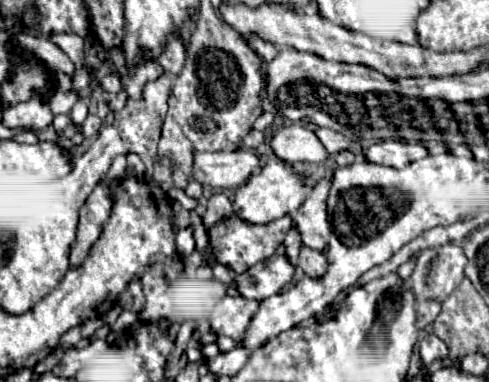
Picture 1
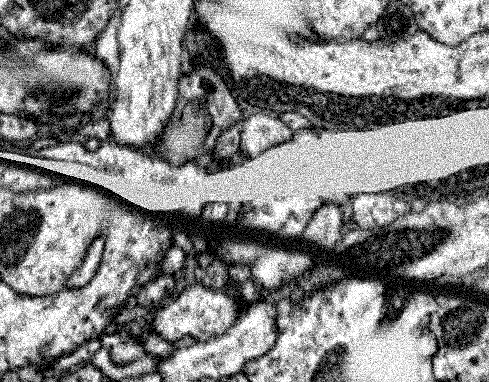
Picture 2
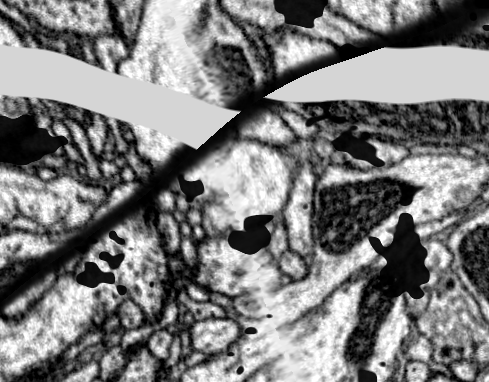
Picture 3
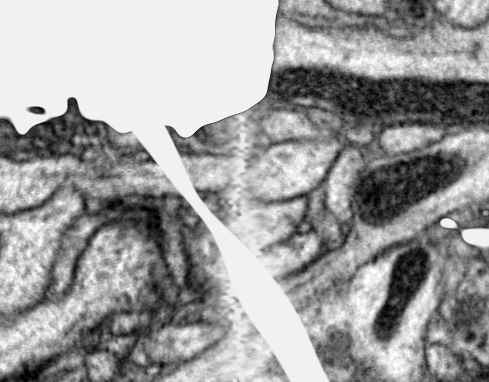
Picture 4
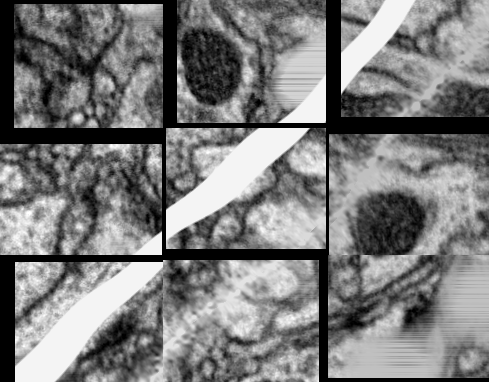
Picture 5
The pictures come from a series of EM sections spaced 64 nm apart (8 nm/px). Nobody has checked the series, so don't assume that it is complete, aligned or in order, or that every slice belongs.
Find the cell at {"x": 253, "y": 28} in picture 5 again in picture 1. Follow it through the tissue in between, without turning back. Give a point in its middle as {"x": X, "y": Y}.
{"x": 268, "y": 51}

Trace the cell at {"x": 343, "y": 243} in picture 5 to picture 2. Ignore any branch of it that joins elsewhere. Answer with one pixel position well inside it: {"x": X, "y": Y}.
{"x": 325, "y": 228}

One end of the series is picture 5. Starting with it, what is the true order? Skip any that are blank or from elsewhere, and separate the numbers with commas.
5, 1, 3, 4, 2

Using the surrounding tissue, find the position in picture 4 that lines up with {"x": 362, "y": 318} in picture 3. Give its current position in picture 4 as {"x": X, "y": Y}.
{"x": 391, "y": 297}

